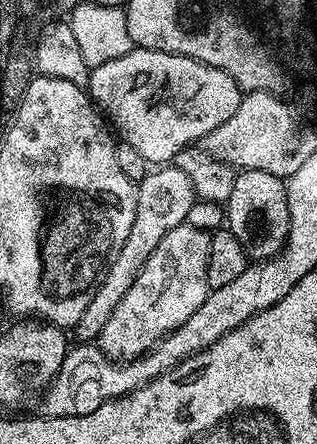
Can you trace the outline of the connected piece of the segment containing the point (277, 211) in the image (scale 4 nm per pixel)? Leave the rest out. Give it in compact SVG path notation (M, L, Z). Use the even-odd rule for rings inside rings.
M261 170L236 172L233 192L225 203L225 225L241 242L252 262L270 261L278 257L289 235L289 203L284 178Z

